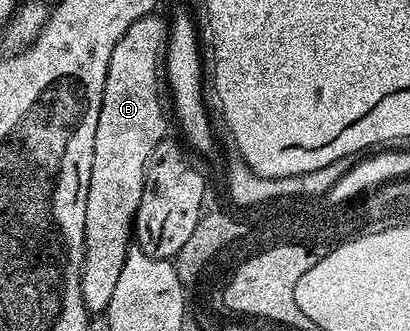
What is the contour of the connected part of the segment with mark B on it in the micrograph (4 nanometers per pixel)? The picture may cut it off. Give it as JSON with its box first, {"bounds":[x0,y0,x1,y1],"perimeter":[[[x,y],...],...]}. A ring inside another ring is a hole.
{"bounds":[80,16,170,315],"perimeter":[[[149,16],[147,18],[139,18],[134,24],[130,24],[130,28],[126,28],[126,36],[122,36],[122,40],[118,40],[114,52],[110,56],[110,68],[106,72],[106,84],[102,92],[102,108],[98,116],[98,132],[94,132],[94,164],[90,168],[90,188],[86,192],[86,230],[84,232],[84,263],[82,264],[82,276],[80,283],[82,284],[82,300],[86,304],[89,315],[103,315],[107,311],[110,304],[110,296],[114,296],[114,287],[118,284],[118,275],[122,273],[122,264],[126,264],[126,256],[130,249],[130,243],[134,238],[134,219],[136,209],[142,200],[142,188],[144,187],[144,173],[148,167],[150,156],[154,152],[154,148],[158,148],[158,144],[169,133],[168,122],[170,126],[170,114],[160,103],[160,86],[162,90],[162,63],[165,53],[168,49],[168,22],[165,19],[156,18],[157,16]]]}

